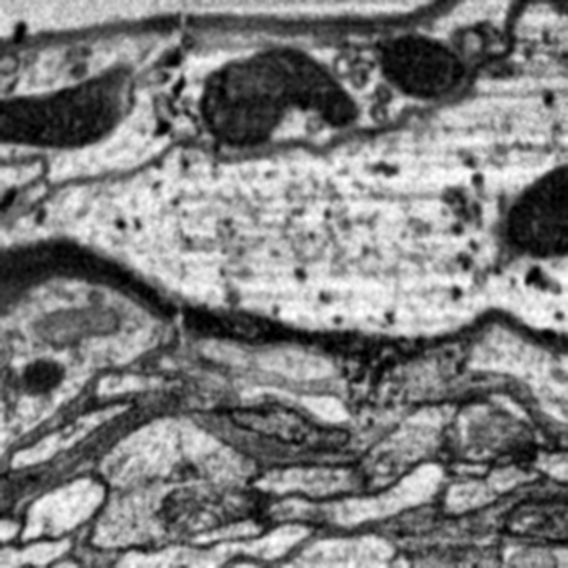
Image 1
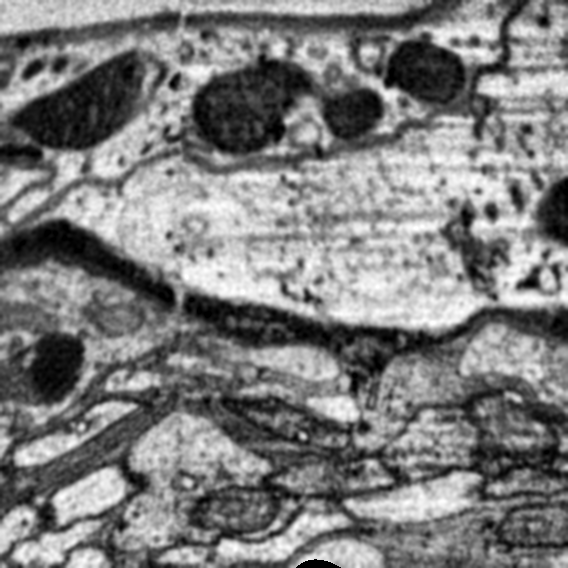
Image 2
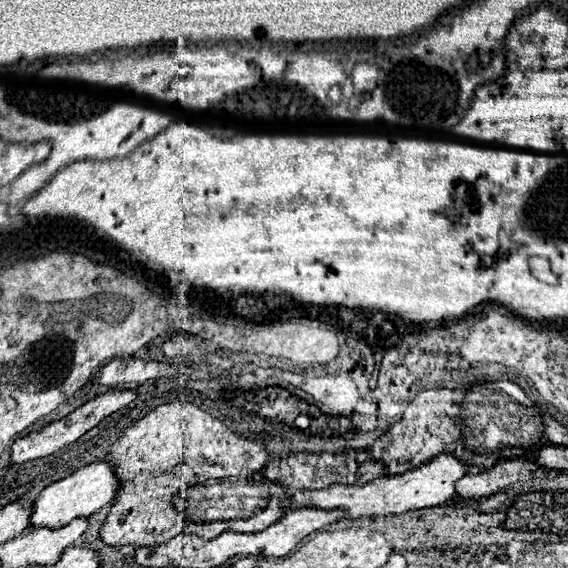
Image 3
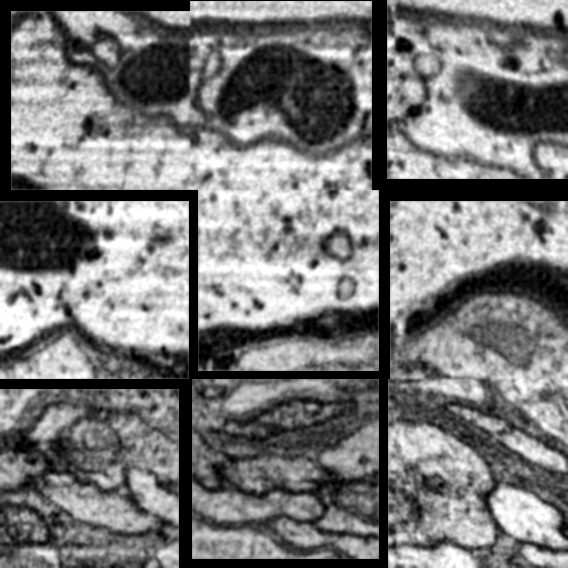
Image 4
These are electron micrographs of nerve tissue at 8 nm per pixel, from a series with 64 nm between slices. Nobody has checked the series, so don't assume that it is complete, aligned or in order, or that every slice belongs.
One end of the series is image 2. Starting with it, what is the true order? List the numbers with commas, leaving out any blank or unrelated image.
2, 3, 1, 4

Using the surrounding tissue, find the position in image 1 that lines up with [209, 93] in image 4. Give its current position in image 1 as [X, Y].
[350, 93]

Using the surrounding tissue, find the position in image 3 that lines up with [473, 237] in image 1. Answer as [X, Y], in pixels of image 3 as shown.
[474, 225]

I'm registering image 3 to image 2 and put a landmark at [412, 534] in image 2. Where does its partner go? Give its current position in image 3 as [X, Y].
[413, 527]

